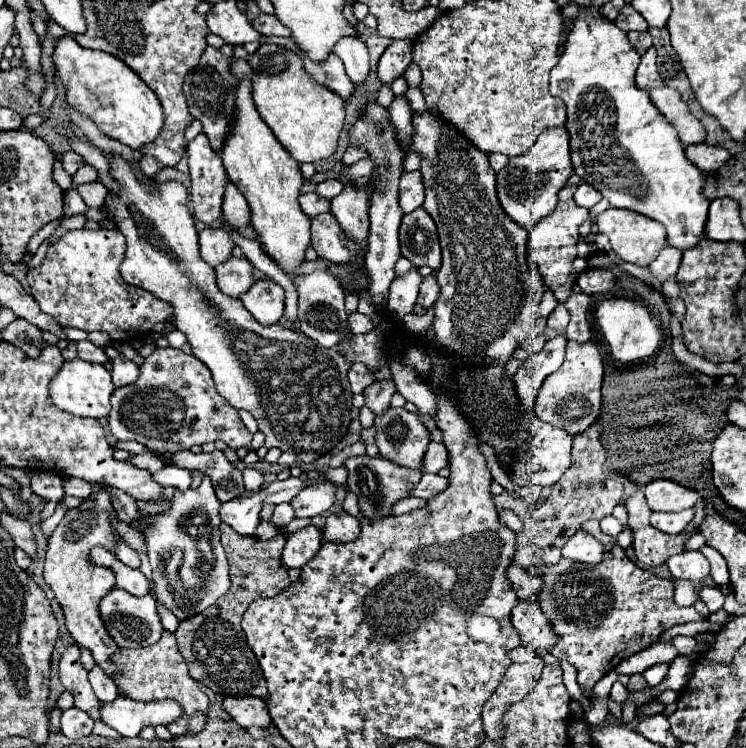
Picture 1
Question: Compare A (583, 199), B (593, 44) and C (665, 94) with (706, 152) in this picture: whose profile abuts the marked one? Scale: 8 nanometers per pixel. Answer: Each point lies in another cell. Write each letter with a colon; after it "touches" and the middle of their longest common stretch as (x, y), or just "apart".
A: apart
B: touches (692, 162)
C: touches (695, 143)

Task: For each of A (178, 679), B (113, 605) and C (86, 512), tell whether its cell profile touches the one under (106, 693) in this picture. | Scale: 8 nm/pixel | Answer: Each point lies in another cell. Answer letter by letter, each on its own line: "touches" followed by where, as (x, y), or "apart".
A: touches (116, 686)
B: apart
C: touches (104, 671)

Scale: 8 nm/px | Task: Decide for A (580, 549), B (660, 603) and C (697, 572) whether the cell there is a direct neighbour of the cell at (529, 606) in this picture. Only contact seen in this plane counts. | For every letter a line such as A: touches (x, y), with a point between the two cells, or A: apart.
A: apart
B: touches (550, 625)
C: apart

